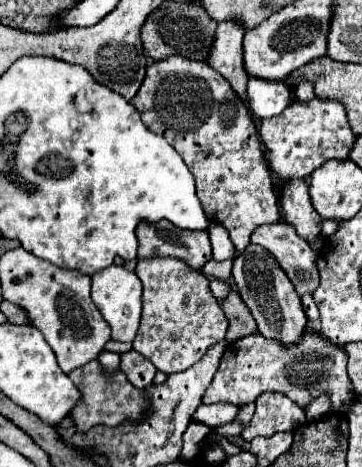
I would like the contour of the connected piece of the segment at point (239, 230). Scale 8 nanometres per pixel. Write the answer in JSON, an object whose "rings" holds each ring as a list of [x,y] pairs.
{"rings":[[[183,56],[153,62],[131,104],[139,110],[143,124],[151,132],[161,134],[181,154],[195,176],[205,216],[227,228],[237,254],[249,244],[255,228],[281,222],[277,196],[249,110],[235,96],[229,82],[209,64]]]}

